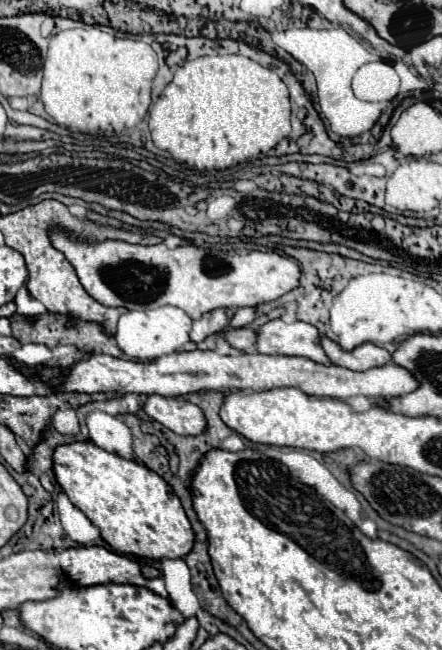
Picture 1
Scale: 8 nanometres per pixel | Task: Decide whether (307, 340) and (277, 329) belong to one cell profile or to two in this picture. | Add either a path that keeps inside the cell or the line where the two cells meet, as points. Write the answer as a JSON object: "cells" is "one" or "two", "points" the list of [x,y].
{"cells":"one","points":[[308,337]]}

